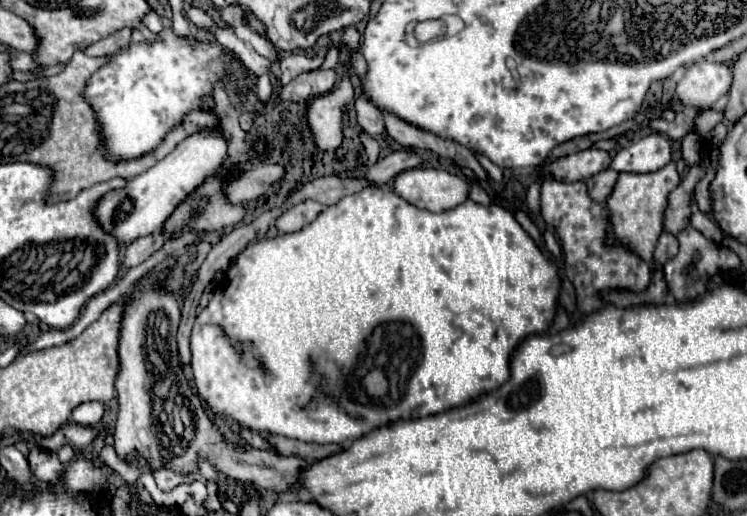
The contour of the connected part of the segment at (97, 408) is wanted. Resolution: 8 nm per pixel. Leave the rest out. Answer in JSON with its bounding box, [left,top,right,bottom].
[71,401,103,425]

